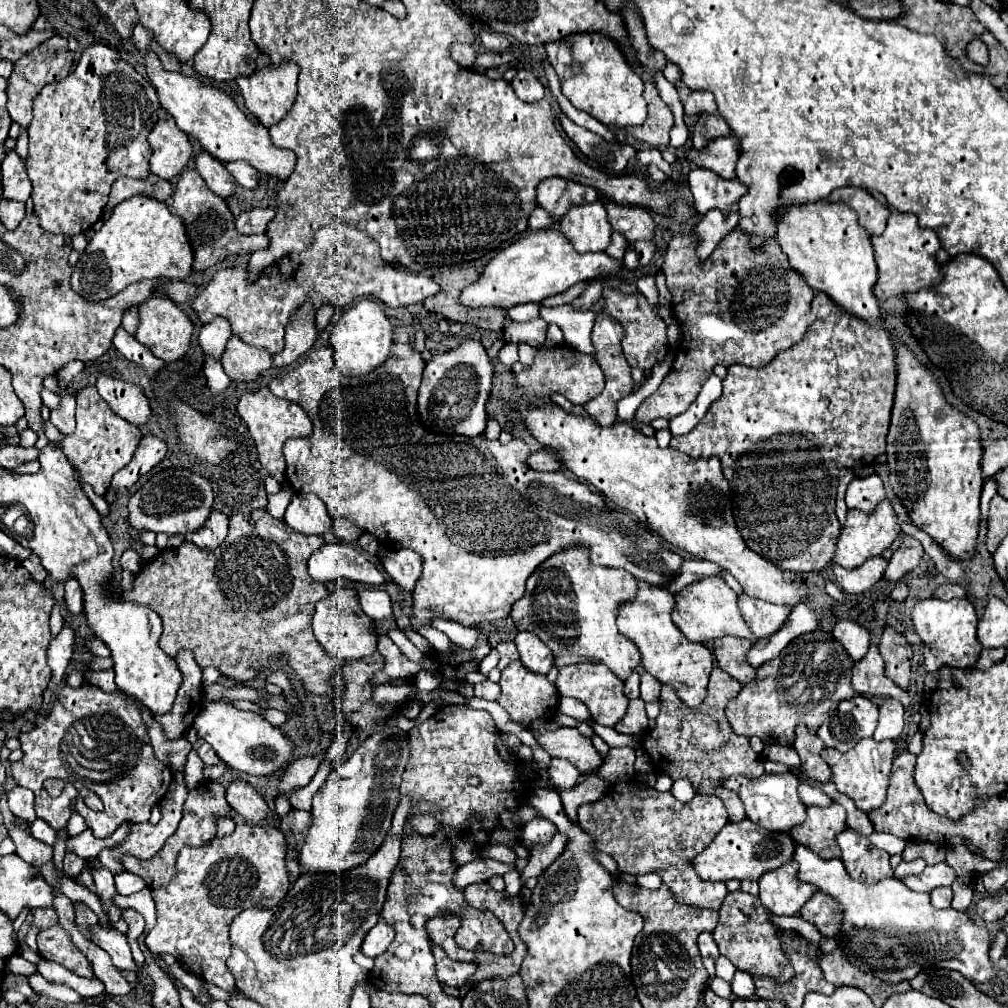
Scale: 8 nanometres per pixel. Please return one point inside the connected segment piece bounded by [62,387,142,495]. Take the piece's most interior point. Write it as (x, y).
(103, 443)

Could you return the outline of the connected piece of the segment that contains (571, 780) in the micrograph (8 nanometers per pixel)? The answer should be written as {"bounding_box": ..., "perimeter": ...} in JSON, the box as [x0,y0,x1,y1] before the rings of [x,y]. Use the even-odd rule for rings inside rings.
{"bounding_box":[548,759,580,793],"perimeter":[[[552,759],[552,765],[550,765],[548,773],[556,781],[556,785],[562,787],[560,793],[572,789],[576,779],[580,777],[580,771],[570,761],[564,761],[564,759]]]}

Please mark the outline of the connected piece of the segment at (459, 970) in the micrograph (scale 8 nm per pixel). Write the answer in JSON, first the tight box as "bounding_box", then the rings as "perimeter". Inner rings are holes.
{"bounding_box":[432,945,476,987],"perimeter":[[[432,945],[432,953],[436,957],[436,975],[438,981],[442,985],[450,985],[450,987],[462,987],[468,977],[476,971],[474,963],[460,963],[460,961],[452,961],[442,947]]]}

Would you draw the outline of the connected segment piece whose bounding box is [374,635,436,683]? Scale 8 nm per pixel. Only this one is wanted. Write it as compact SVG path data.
M386 635L378 639L378 651L382 653L386 665L384 665L384 669L382 669L380 673L374 675L374 681L376 681L376 683L388 681L388 679L398 679L398 677L400 677L400 679L406 679L406 677L416 675L420 669L428 669L428 671L436 673L436 663L434 663L430 657L426 657L426 659L422 661L422 665L420 665L420 663L412 663L412 661L408 661L408 659L402 655L402 651L400 651L400 649L390 641L390 637L386 637Z

